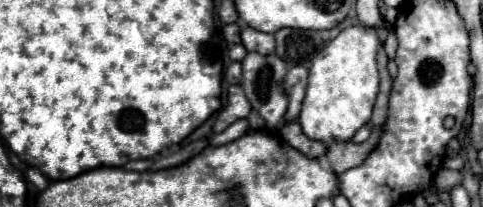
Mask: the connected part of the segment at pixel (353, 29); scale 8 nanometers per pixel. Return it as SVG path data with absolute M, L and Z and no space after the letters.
M351 25L343 29L333 41L329 41L313 59L311 69L309 69L309 87L307 95L303 99L303 109L299 115L299 123L303 127L303 133L309 139L317 139L323 143L333 143L333 141L351 141L355 131L363 127L371 119L373 103L379 93L379 71L377 71L377 47L379 47L379 37L373 27L365 25Z

